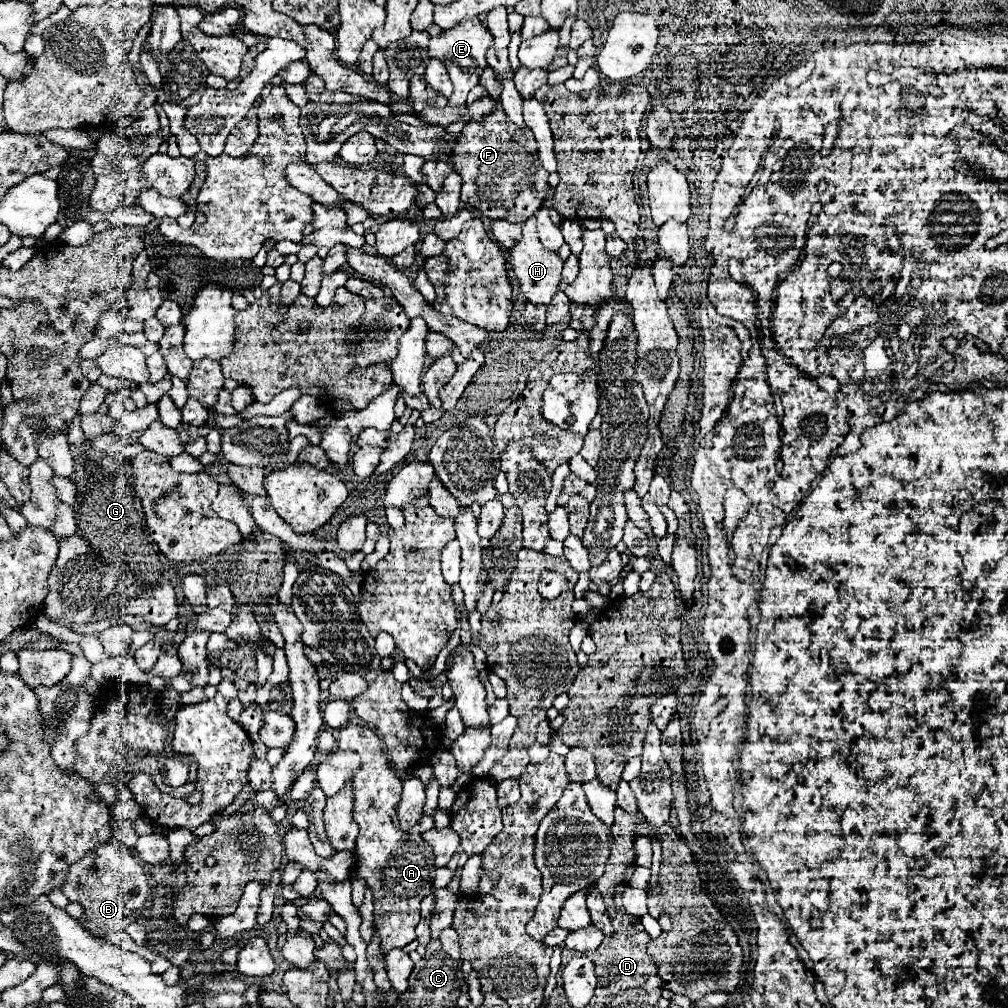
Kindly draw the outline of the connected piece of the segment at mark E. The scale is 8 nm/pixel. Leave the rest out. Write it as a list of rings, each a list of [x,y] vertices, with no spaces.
[[[464,17],[458,25],[452,29],[446,29],[442,35],[432,37],[428,43],[428,55],[434,59],[440,59],[450,75],[450,81],[454,83],[454,93],[448,99],[450,107],[460,107],[466,103],[466,95],[470,93],[472,87],[478,85],[478,75],[482,73],[482,67],[486,67],[486,49],[492,43],[492,35],[482,23],[480,17]]]

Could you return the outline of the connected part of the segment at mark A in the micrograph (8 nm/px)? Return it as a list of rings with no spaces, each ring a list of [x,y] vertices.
[[[348,723],[340,735],[338,735],[338,747],[352,749],[360,755],[360,771],[354,775],[354,821],[360,825],[360,833],[356,839],[356,871],[352,873],[352,879],[364,879],[368,889],[374,897],[374,911],[376,911],[376,931],[382,939],[382,953],[388,953],[394,947],[404,947],[410,941],[416,939],[414,927],[420,921],[420,903],[426,895],[432,893],[432,881],[434,881],[434,853],[432,847],[426,845],[420,833],[408,833],[402,831],[398,825],[396,807],[402,797],[402,779],[390,769],[388,759],[382,751],[382,741],[376,737],[376,733],[364,725]]]

